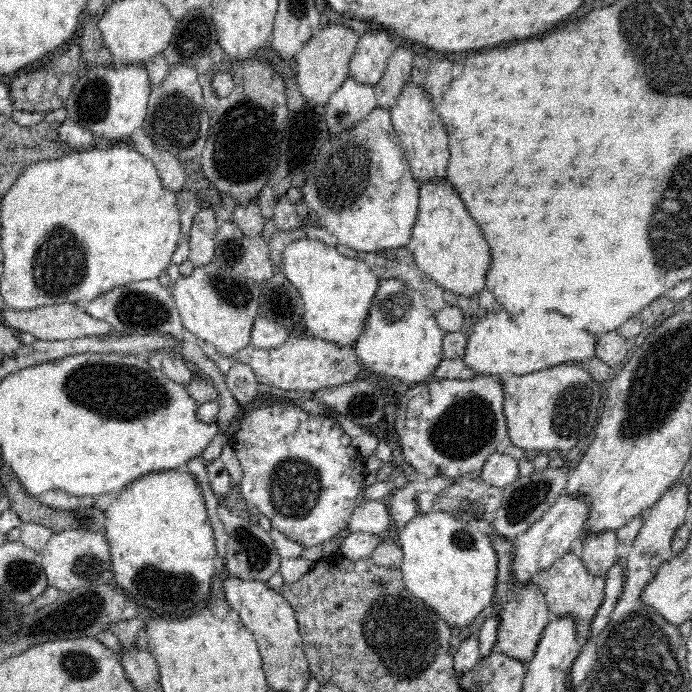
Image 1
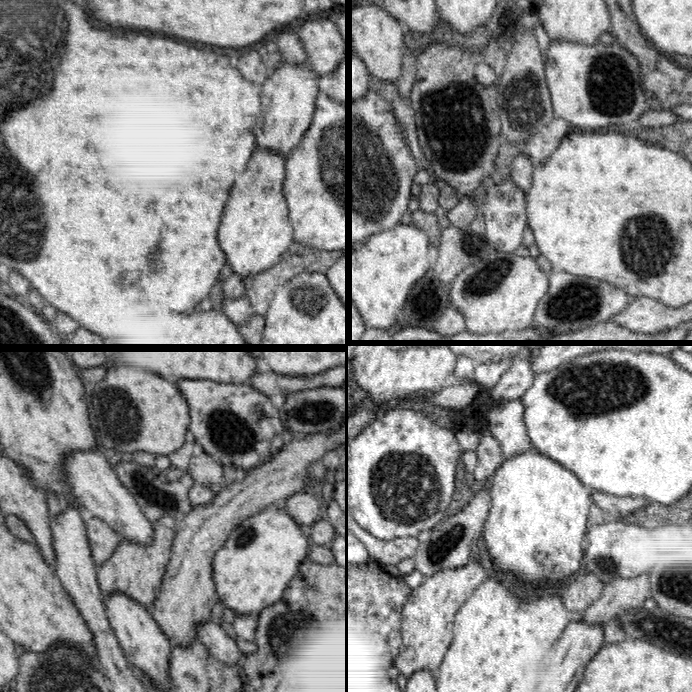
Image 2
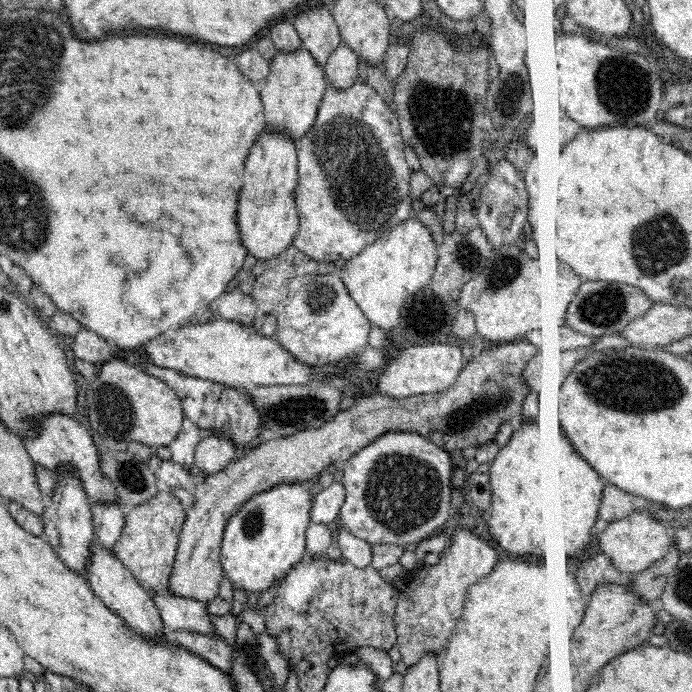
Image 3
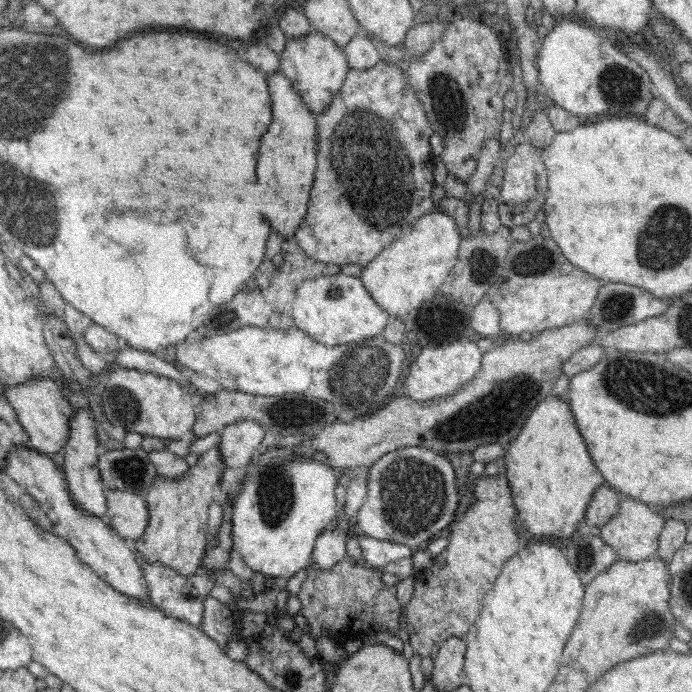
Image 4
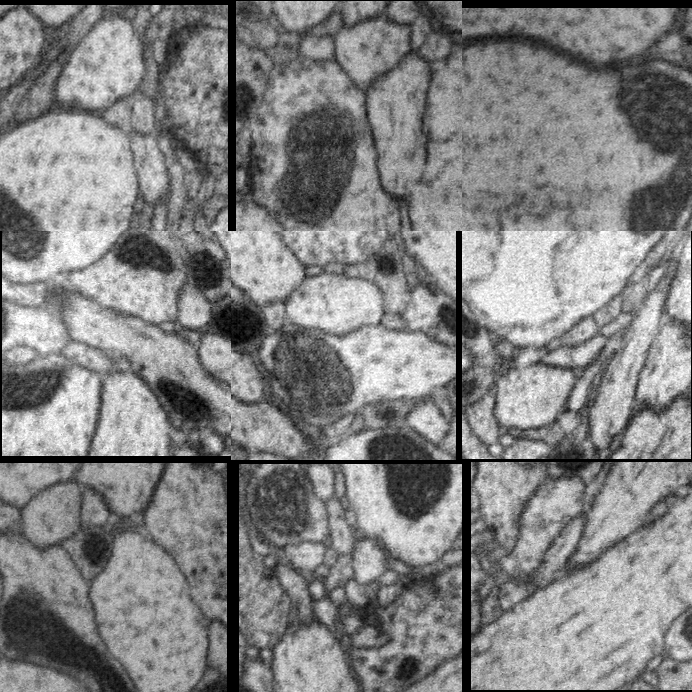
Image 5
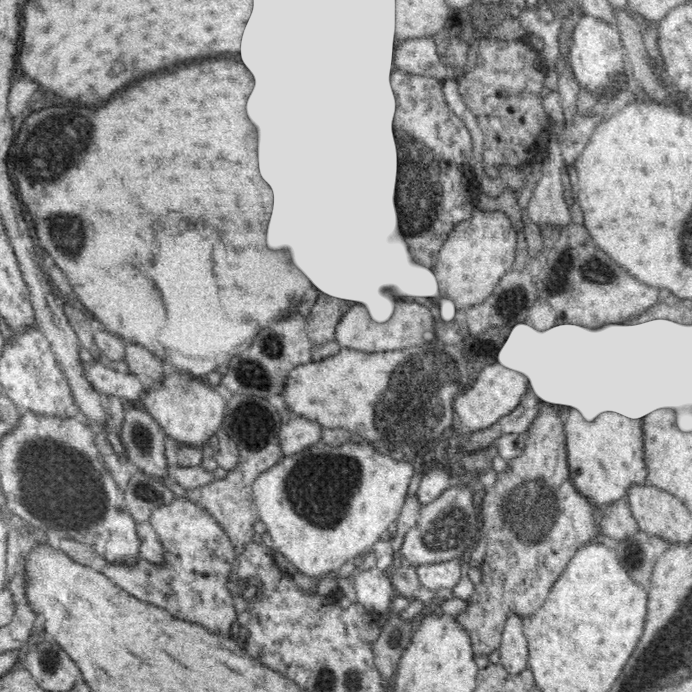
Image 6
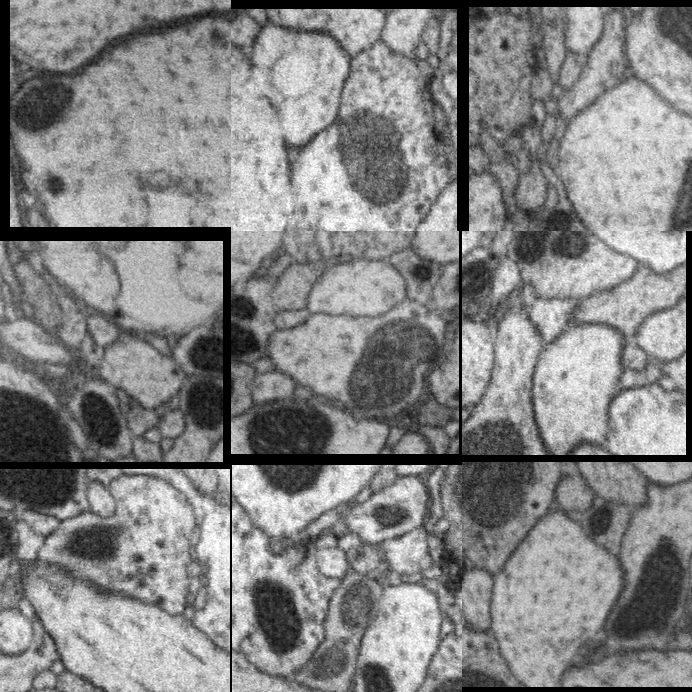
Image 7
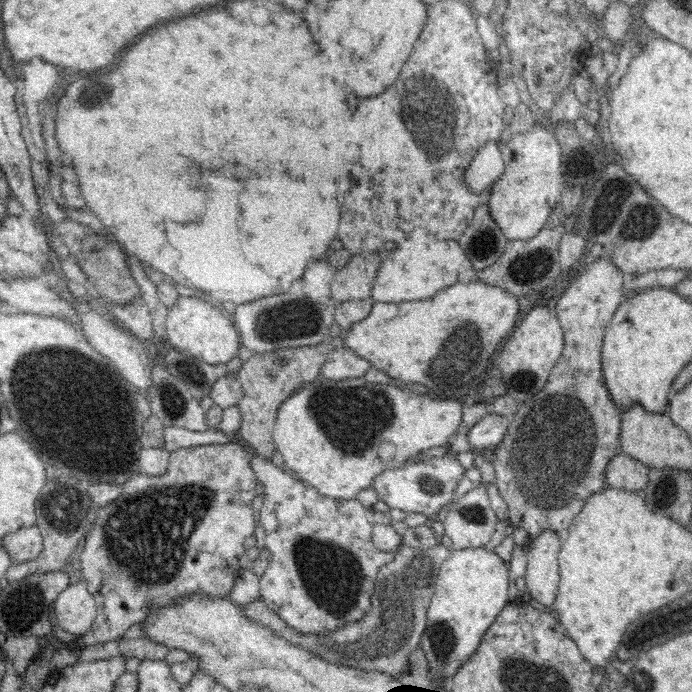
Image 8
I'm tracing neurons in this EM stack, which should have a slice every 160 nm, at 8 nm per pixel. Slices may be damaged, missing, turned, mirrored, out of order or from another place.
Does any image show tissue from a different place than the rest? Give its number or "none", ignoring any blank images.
none

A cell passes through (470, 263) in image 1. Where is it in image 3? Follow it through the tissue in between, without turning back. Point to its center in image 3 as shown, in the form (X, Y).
(269, 219)

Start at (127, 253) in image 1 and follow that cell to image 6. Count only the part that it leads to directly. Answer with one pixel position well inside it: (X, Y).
(673, 206)

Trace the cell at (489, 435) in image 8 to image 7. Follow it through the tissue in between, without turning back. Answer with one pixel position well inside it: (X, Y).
(414, 449)

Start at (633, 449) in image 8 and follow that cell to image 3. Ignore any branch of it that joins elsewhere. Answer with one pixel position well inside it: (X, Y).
(637, 542)

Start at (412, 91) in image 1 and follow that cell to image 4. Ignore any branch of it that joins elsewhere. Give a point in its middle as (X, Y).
(318, 68)

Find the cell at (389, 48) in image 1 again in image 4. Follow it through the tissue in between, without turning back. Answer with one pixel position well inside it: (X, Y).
(329, 12)

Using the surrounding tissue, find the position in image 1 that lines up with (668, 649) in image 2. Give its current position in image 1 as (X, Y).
(24, 650)

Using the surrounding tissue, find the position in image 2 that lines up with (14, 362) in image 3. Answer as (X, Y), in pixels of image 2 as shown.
(20, 366)

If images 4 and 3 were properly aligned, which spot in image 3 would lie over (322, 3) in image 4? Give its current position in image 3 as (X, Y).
(312, 4)

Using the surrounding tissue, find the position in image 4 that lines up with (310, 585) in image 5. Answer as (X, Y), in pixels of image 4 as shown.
(389, 583)

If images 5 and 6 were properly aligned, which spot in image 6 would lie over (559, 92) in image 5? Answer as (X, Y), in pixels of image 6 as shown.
(147, 114)

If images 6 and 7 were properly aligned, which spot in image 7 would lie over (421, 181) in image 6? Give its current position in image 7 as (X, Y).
(385, 162)

